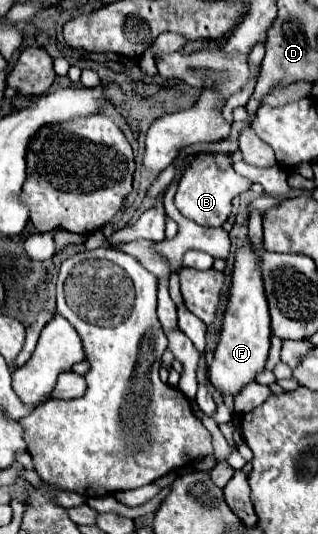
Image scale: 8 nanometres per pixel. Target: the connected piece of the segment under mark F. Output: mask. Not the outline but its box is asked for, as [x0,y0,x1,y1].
[208,243,270,395]

